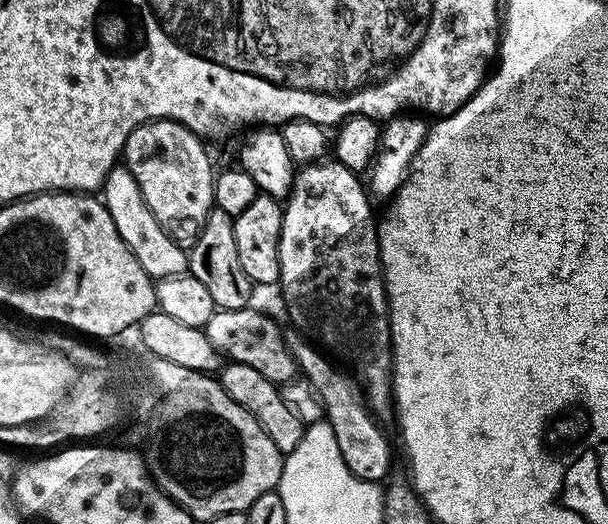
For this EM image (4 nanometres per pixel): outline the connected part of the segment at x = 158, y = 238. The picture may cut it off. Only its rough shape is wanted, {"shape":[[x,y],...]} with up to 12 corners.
{"shape":[[118,163],[102,200],[122,243],[153,279],[188,272],[185,246],[154,219]]}

